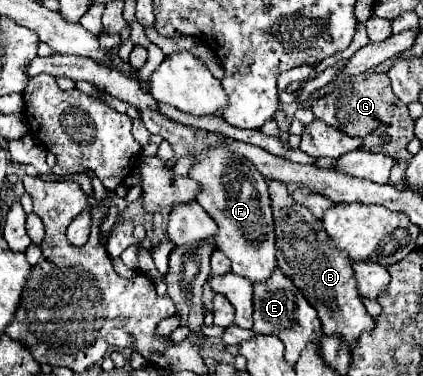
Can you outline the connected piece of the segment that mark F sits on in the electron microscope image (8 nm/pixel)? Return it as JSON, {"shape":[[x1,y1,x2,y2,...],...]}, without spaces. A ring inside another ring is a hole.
{"shape":[[226,150,196,154,196,164,188,176,202,184,198,204,218,224,216,246,230,258,232,272,254,284,266,282,276,270,276,234,264,176,252,170,248,162,240,162,234,154,226,154]]}

